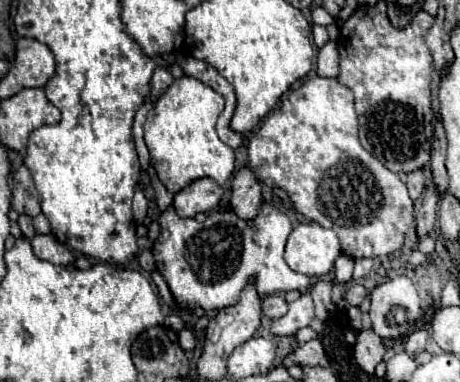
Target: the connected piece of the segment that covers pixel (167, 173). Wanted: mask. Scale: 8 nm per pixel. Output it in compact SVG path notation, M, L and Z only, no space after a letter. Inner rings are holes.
M184 75L180 79L174 79L174 83L158 97L154 109L148 111L148 117L144 123L144 141L146 141L148 151L152 155L152 165L156 169L156 175L170 193L178 193L186 185L190 185L192 181L202 179L202 177L210 177L218 185L224 185L232 177L232 173L234 173L234 149L224 145L218 139L216 129L214 129L216 119L220 117L222 109L224 109L222 95L218 95L212 87L204 85L202 81Z

